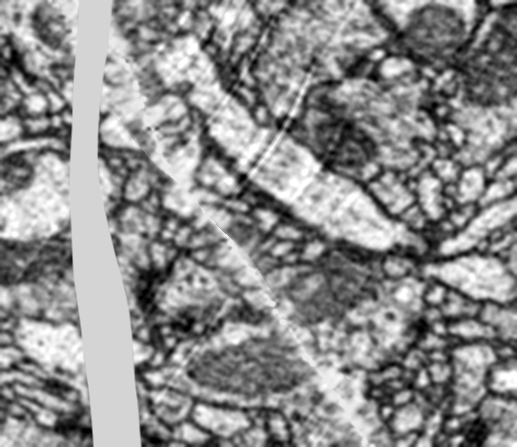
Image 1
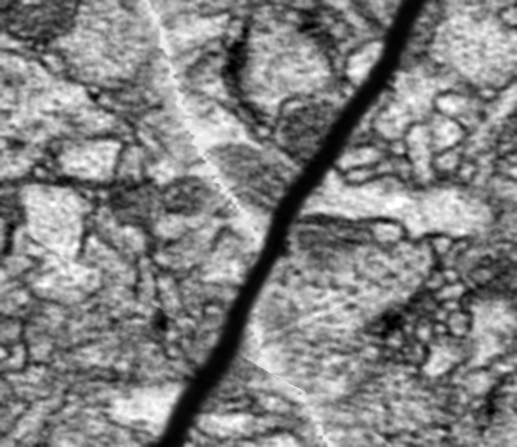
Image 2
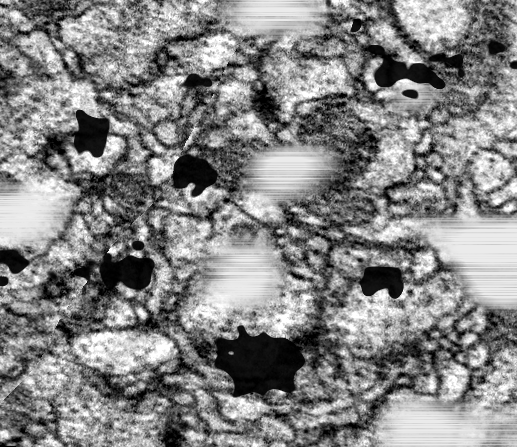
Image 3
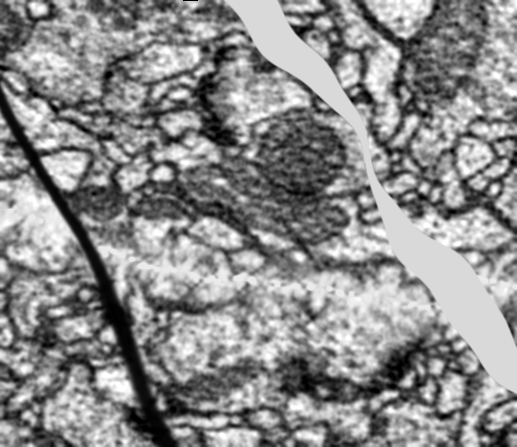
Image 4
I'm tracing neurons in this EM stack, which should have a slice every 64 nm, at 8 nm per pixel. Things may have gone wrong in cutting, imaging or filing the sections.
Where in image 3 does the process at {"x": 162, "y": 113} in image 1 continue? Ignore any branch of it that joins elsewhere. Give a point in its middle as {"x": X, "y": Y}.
{"x": 162, "y": 169}

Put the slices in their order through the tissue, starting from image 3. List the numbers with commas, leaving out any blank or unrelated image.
3, 4, 2, 1

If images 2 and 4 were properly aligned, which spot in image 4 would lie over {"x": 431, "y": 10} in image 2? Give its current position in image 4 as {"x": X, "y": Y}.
{"x": 476, "y": 32}

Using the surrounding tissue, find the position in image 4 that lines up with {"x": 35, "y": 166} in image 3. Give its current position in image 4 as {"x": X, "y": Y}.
{"x": 32, "y": 179}

